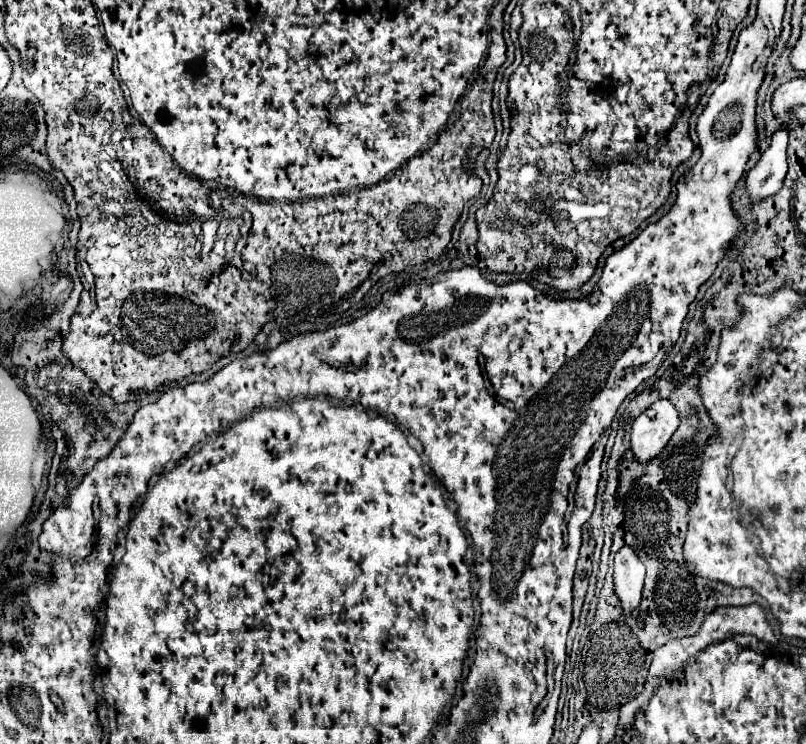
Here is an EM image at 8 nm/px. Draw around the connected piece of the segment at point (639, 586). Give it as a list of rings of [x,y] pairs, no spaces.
[[[623,546],[615,556],[613,580],[615,580],[615,594],[623,616],[637,614],[643,598],[645,566],[639,562],[637,554],[627,546]]]

